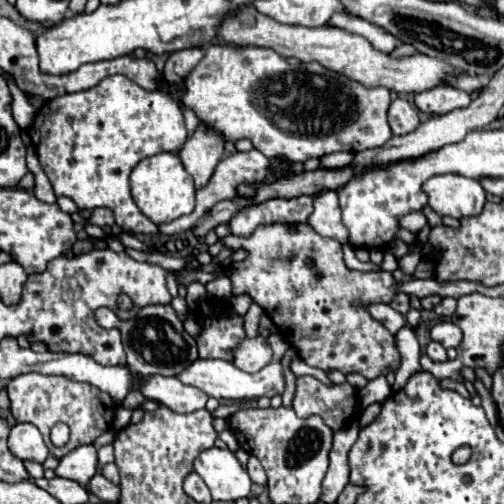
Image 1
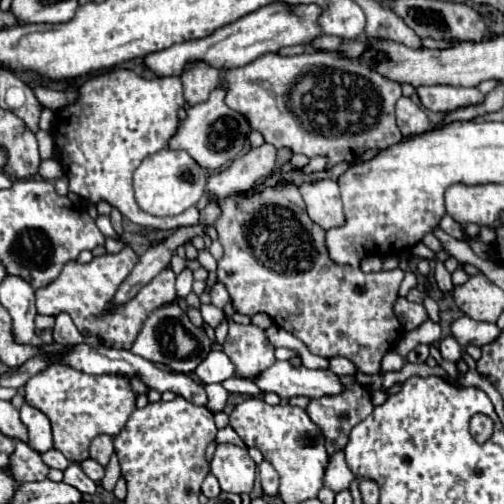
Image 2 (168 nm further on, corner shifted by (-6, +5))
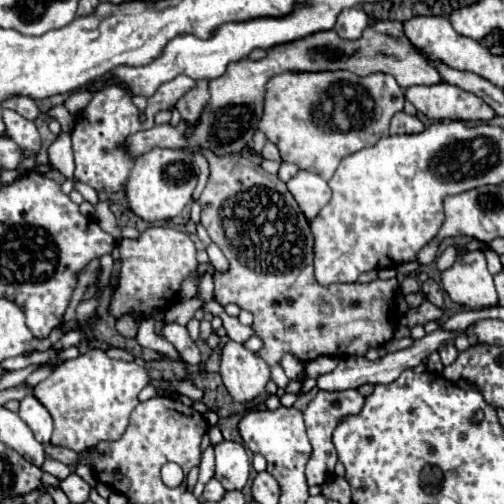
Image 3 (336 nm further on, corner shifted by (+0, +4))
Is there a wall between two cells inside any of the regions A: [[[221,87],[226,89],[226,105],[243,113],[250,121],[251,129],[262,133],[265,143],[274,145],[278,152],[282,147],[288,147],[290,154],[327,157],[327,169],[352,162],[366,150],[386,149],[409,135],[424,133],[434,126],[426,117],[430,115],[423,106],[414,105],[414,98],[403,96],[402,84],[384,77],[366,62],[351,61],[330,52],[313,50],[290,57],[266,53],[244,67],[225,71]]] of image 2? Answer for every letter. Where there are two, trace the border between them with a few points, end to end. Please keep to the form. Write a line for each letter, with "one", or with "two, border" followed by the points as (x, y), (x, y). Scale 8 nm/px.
A: two, border (403, 96), (394, 106), (396, 126), (403, 137)

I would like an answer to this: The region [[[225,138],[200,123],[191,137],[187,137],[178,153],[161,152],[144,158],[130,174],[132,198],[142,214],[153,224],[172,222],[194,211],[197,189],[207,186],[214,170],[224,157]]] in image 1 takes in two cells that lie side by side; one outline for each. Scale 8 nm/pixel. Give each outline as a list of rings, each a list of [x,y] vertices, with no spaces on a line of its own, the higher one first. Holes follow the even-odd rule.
[[[200,123],[191,137],[180,147],[177,157],[188,174],[191,174],[196,189],[207,186],[214,170],[224,157],[225,138]]]
[[[161,152],[144,158],[133,168],[129,180],[134,203],[153,224],[172,222],[194,211],[197,192],[195,182],[191,174],[186,172],[177,153]]]

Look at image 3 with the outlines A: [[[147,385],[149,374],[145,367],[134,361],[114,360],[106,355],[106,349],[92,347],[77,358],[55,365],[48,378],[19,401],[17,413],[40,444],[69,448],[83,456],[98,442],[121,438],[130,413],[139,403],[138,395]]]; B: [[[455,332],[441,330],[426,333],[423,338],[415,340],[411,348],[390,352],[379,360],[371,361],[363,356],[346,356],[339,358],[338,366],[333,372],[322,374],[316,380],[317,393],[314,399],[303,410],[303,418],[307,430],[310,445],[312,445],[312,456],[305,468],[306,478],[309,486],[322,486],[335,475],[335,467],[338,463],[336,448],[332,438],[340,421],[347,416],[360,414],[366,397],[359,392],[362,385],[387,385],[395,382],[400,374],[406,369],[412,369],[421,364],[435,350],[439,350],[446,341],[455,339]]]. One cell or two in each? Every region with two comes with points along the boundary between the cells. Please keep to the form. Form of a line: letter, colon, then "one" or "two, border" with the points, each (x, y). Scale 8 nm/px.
A: two, border (31, 395), (48, 412), (52, 420), (49, 442)
B: two, border (358, 389), (350, 388), (338, 392), (318, 390)

